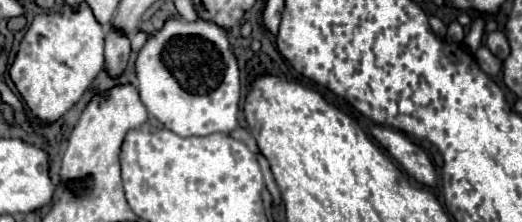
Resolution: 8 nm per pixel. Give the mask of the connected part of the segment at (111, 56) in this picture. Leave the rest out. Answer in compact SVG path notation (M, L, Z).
M107 29L107 41L105 41L105 71L109 77L119 77L127 65L131 53L129 37L123 37L121 33Z

